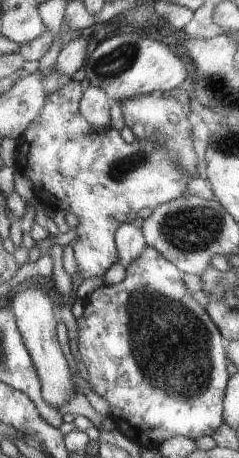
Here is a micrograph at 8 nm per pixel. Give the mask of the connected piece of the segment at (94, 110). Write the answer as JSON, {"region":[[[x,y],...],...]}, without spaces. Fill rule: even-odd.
{"region":[[[89,86],[84,91],[83,100],[80,104],[80,112],[85,115],[85,120],[89,120],[95,128],[99,130],[109,130],[111,120],[111,105],[113,100],[109,94],[96,86]]]}

